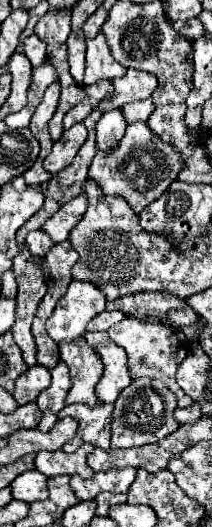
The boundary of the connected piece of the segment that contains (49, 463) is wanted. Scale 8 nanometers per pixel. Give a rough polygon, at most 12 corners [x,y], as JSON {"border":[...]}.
{"border":[[94,445],[76,453],[38,451],[36,469],[46,477],[80,475],[94,471],[86,457]]}

